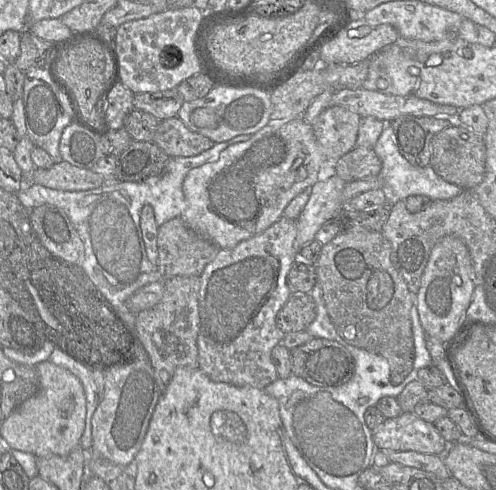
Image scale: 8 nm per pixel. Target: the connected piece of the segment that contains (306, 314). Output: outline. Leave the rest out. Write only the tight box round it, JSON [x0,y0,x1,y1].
[276,293,317,333]

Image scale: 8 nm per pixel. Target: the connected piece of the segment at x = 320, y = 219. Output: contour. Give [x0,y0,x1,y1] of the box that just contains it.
[295,174,346,250]

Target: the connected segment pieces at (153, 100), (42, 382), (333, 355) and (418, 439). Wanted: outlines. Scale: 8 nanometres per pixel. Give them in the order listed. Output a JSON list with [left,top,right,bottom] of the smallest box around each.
[[133,89,184,120],[1,361,86,457],[290,338,354,386],[371,412,448,457]]

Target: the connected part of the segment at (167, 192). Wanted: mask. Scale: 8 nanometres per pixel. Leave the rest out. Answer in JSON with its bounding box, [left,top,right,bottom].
[16,134,251,334]

